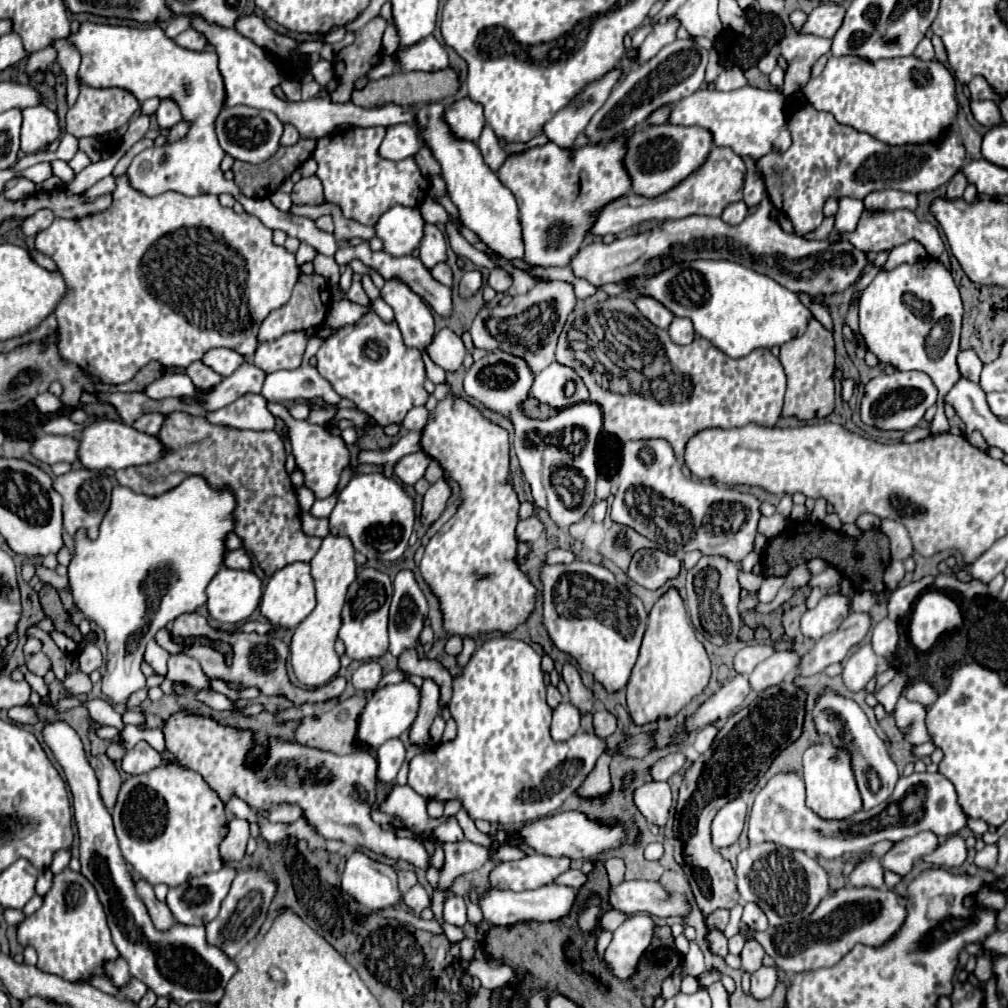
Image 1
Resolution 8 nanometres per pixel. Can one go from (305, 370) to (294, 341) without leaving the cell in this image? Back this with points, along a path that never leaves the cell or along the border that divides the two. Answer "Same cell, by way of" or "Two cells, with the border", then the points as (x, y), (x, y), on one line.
Two cells, with the border (266, 373), (298, 368), (298, 365), (301, 365), (303, 361), (309, 339), (314, 336), (323, 340)

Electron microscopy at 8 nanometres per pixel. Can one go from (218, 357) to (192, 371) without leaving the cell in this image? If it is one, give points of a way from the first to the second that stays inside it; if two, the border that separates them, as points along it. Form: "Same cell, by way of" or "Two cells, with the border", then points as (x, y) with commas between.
Two cells, with the border (202, 360), (207, 366), (209, 366), (209, 368), (212, 368), (215, 372), (217, 372), (217, 374), (220, 374), (224, 377)

